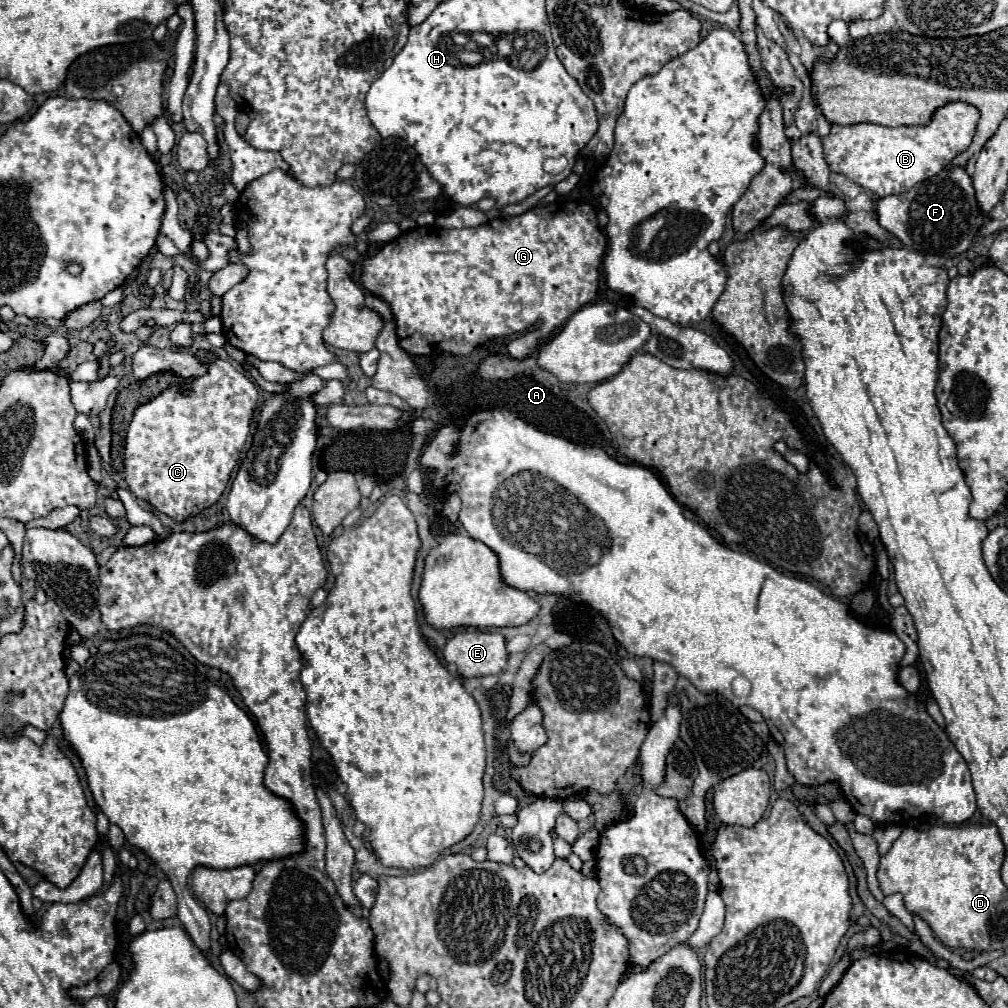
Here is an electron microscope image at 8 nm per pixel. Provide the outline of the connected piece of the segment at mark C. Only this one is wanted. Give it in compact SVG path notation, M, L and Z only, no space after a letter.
M217 359L215 363L209 365L207 375L197 377L197 379L193 381L193 385L191 385L189 391L183 391L183 393L181 393L179 387L169 387L169 389L165 389L157 399L149 401L149 403L145 403L145 405L141 405L141 407L137 407L137 411L135 411L135 415L133 415L133 421L131 421L129 429L127 429L125 459L123 459L123 465L125 465L125 483L127 483L127 487L131 489L131 493L133 493L135 497L139 497L139 499L145 499L147 503L151 503L151 507L153 507L155 511L165 513L165 515L169 515L169 517L175 519L175 521L187 521L187 519L191 519L193 515L201 513L203 509L211 507L211 505L221 497L221 493L223 493L223 489L227 487L227 483L229 483L229 479L231 479L231 473L233 473L233 469L235 469L235 465L237 465L237 461L239 461L239 457L241 457L241 451L243 451L245 441L247 441L249 431L251 431L251 421L253 421L253 413L255 413L255 409L257 409L257 403L259 403L259 391L257 391L257 387L255 387L255 383L253 383L243 371L239 371L233 363L223 361L223 359Z

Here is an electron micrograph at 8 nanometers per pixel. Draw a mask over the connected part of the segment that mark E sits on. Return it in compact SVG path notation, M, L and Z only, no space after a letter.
M461 631L447 641L443 659L453 665L461 677L501 673L507 667L505 639L497 631Z

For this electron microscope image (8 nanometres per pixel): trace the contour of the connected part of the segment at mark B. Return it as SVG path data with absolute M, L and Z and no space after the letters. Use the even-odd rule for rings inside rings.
M961 101L945 103L933 111L927 125L901 125L901 127L881 127L873 123L859 123L851 127L833 125L831 133L823 137L825 161L831 171L841 173L861 185L863 189L875 193L877 197L901 195L909 191L915 183L925 181L939 171L961 151L969 147L977 131L979 111Z

